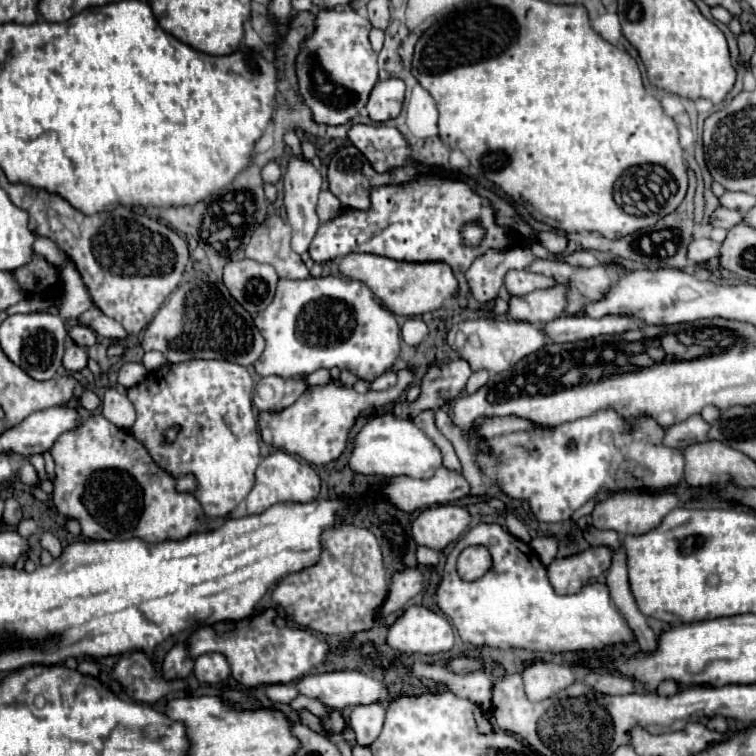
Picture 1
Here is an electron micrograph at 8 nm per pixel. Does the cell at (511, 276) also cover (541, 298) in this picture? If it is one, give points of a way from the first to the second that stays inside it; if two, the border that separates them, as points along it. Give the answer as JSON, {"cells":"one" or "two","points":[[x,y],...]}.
{"cells":"two","points":[[508,297],[527,295],[532,291],[536,291],[536,289],[545,289],[548,287],[553,287],[558,282],[558,280]]}

